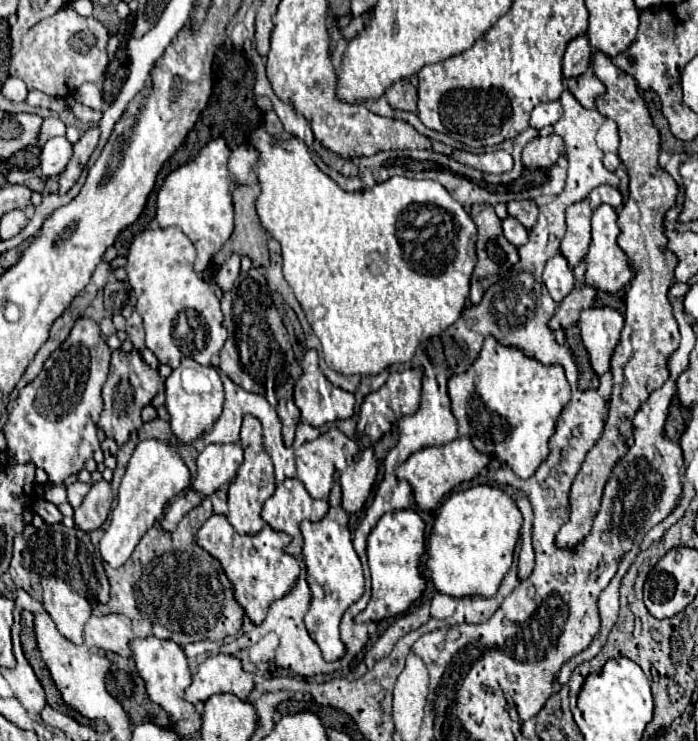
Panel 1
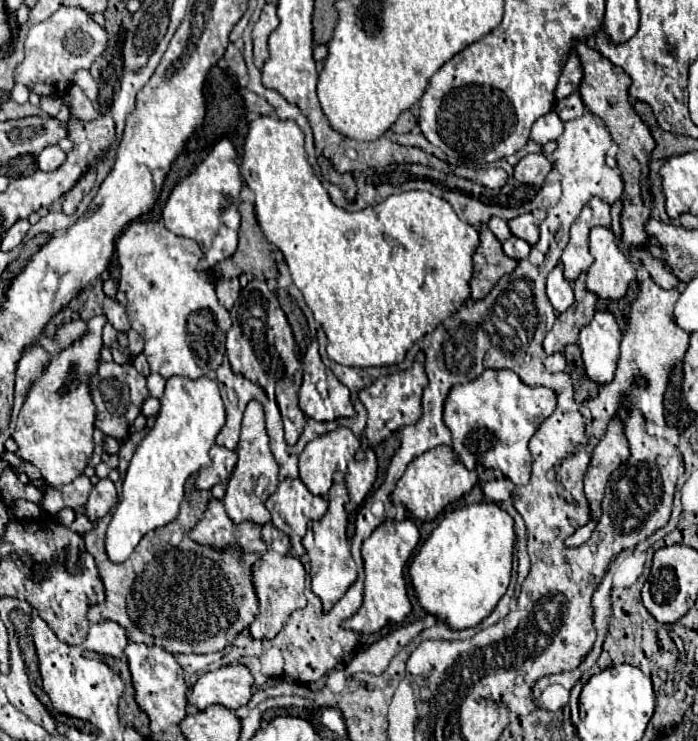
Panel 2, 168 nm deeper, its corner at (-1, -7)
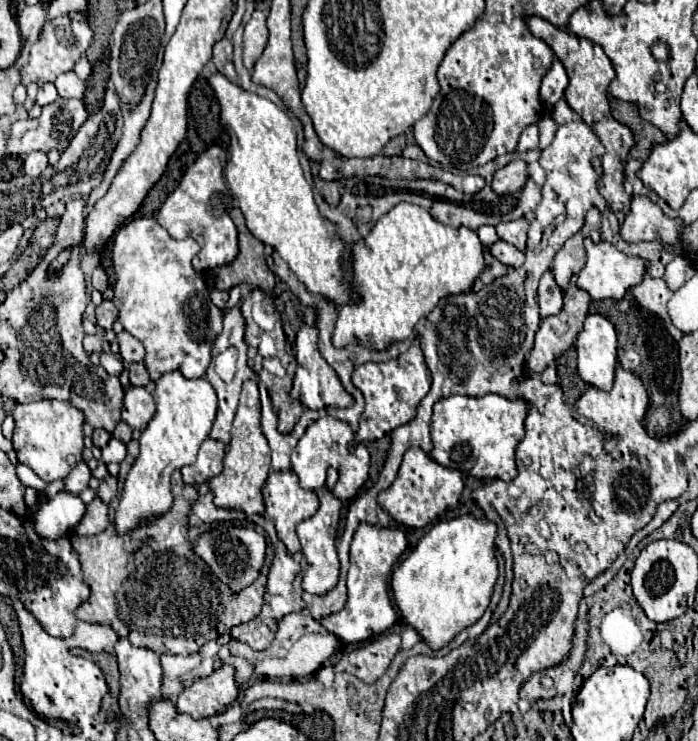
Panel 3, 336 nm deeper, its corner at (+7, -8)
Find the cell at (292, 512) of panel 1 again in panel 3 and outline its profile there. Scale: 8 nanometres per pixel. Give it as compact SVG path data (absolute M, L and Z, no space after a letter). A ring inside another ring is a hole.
M280 470L280 472L272 472L262 488L264 494L264 502L266 502L266 512L264 518L272 520L276 526L276 532L280 536L280 540L286 544L288 554L296 554L300 550L300 540L296 536L296 526L310 518L316 510L318 510L318 496L312 490L302 490L298 486L298 476L292 470Z

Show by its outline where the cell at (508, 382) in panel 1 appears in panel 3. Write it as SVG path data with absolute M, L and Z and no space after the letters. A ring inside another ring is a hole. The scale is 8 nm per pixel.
M486 394L482 398L472 396L448 396L434 404L432 414L432 452L430 458L446 468L468 472L476 478L500 478L510 482L516 478L514 450L524 438L524 418L528 414L528 402L508 400L498 394Z

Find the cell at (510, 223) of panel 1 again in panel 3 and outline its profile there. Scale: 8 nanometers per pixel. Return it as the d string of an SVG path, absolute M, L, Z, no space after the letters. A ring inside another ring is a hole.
M498 240L498 242L494 242L490 248L490 254L494 256L494 258L498 258L504 266L512 266L512 268L518 268L518 266L522 266L524 264L524 254L520 252L520 250L516 250L512 244L508 244L508 242L504 242L504 240Z

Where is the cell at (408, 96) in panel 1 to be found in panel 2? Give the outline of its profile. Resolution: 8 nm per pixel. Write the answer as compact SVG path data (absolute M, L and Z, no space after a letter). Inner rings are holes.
M404 111L404 113L400 113L400 117L396 119L396 123L392 125L392 131L394 131L394 133L408 133L414 125L416 125L414 113L412 113L412 111Z

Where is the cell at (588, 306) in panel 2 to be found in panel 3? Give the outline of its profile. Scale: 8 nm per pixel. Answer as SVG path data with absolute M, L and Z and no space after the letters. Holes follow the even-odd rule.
M572 278L570 288L564 292L564 306L562 306L560 314L544 318L542 324L540 324L540 330L536 332L536 342L534 342L534 348L532 348L530 358L526 362L526 368L530 372L540 372L540 368L546 368L550 362L554 362L558 356L562 356L576 342L576 338L578 338L578 334L582 330L584 318L588 314L588 306L590 306L590 294L580 290L576 286L576 280Z

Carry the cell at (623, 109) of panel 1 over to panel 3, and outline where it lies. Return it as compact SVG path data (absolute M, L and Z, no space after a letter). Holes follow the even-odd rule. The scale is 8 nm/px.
M526 14L524 20L526 20L530 32L536 38L544 40L552 48L554 56L564 64L564 68L568 72L568 78L570 78L568 88L564 90L564 100L568 102L568 106L574 112L578 112L582 116L582 120L586 124L592 126L592 130L600 138L602 146L606 148L606 152L602 156L604 172L598 178L598 190L606 198L610 210L622 222L624 216L628 214L628 206L630 206L630 194L626 194L624 186L622 186L624 184L624 164L626 164L626 158L628 158L628 152L632 148L634 138L632 138L632 132L628 130L628 126L616 122L612 118L612 114L610 114L610 106L608 106L608 98L606 98L606 86L616 76L614 68L612 68L612 62L608 60L608 56L604 54L604 50L598 44L594 44L594 42L590 42L586 38L580 38L580 36L574 36L568 30L558 28L558 26L550 24L548 20L536 16L536 14Z

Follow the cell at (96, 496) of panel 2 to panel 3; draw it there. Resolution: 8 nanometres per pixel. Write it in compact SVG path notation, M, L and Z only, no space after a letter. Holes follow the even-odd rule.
M108 474L108 476L100 482L100 488L98 488L98 498L102 498L106 504L110 504L110 500L116 496L116 492L118 492L118 478Z

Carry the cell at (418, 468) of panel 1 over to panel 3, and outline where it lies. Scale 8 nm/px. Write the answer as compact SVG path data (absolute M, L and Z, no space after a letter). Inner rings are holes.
M414 446L404 454L396 480L390 484L390 488L378 494L378 502L398 524L404 524L410 528L422 528L434 522L446 510L456 508L462 488L464 488L464 482L458 470L440 466L422 448Z

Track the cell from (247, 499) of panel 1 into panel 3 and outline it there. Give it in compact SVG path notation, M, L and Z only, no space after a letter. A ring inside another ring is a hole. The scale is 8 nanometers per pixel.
M246 380L242 384L240 404L232 426L232 440L226 448L224 468L218 476L208 480L208 486L214 494L214 504L220 508L234 508L246 514L264 514L262 486L270 472L270 448L260 428L260 398L258 384L254 380Z

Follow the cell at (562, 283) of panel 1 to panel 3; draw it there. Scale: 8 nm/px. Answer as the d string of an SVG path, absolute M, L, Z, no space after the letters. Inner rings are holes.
M550 270L540 280L538 304L540 304L540 316L542 318L548 318L548 316L558 314L562 310L562 290L554 282L554 276Z

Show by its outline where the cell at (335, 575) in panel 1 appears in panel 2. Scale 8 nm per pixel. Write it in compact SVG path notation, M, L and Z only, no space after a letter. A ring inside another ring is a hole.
M336 473L334 477L334 485L328 493L330 497L330 507L326 511L326 515L318 521L308 521L308 531L302 539L302 545L310 557L310 577L312 577L312 591L320 597L322 605L324 605L324 613L328 613L338 599L342 599L342 595L356 583L358 579L358 571L356 571L356 563L350 555L350 545L348 545L348 537L346 537L346 511L344 511L344 503L348 499L346 495L346 487L344 487L344 477L342 473Z

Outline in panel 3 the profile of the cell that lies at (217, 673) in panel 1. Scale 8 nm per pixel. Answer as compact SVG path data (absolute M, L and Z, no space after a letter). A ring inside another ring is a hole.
M220 666L206 678L194 680L184 688L176 700L176 708L192 718L210 718L220 714L228 704L238 698L238 688L234 682L234 668Z

